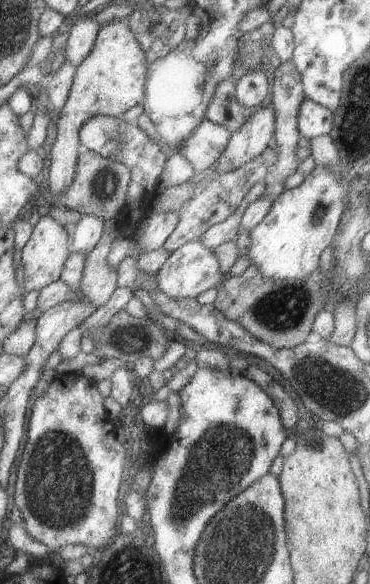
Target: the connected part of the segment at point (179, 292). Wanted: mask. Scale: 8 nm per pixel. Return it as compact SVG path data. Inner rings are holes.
M202 240L191 241L176 250L158 272L159 288L174 299L196 299L203 292L217 288L226 280L219 255Z

